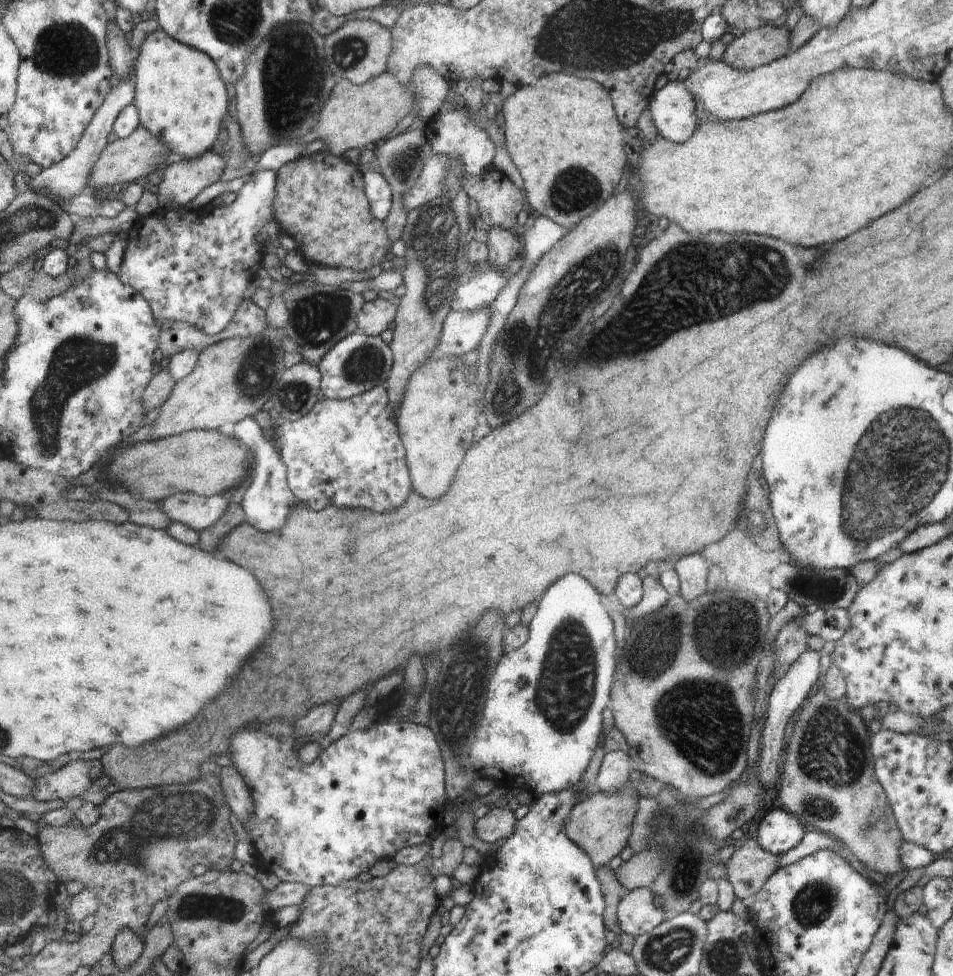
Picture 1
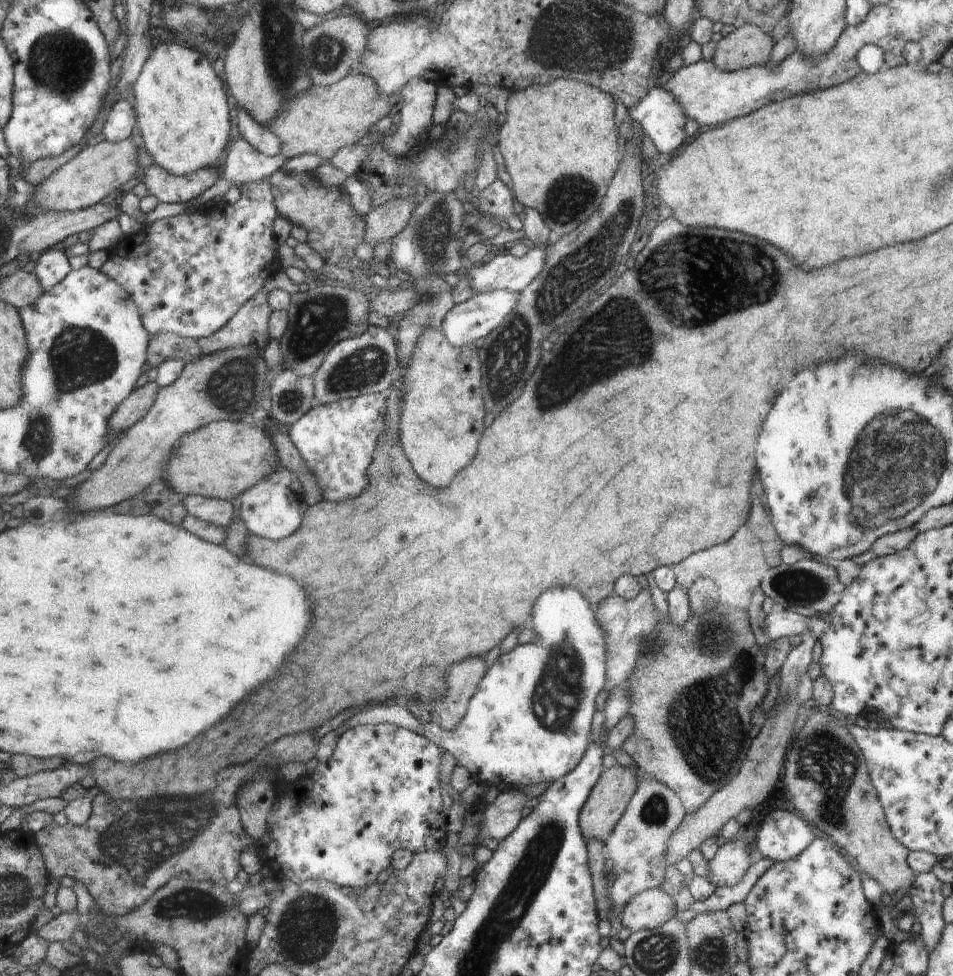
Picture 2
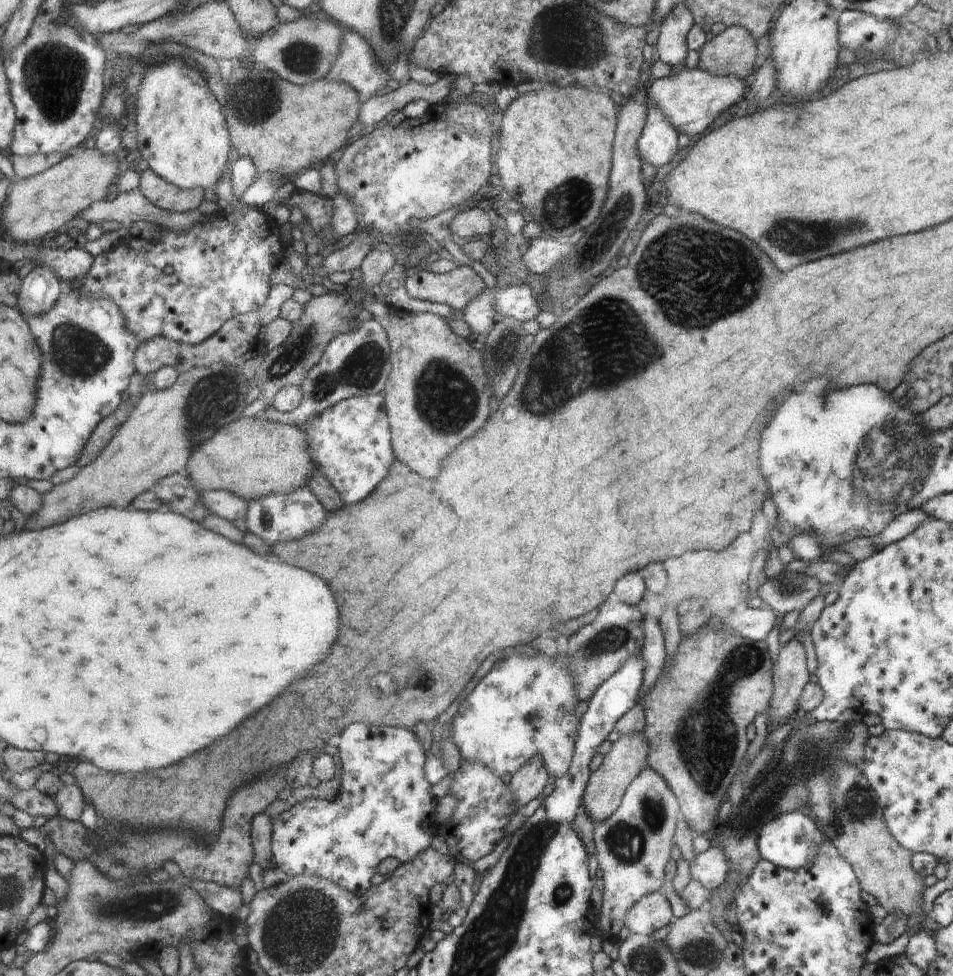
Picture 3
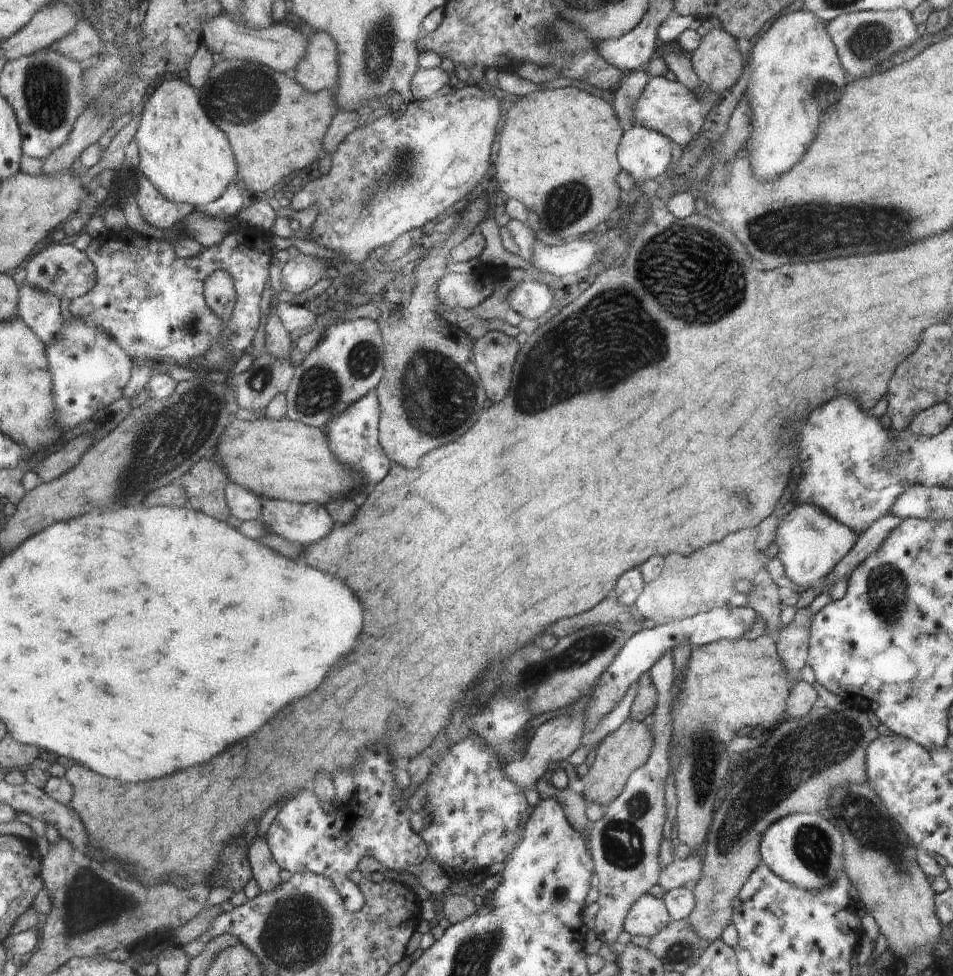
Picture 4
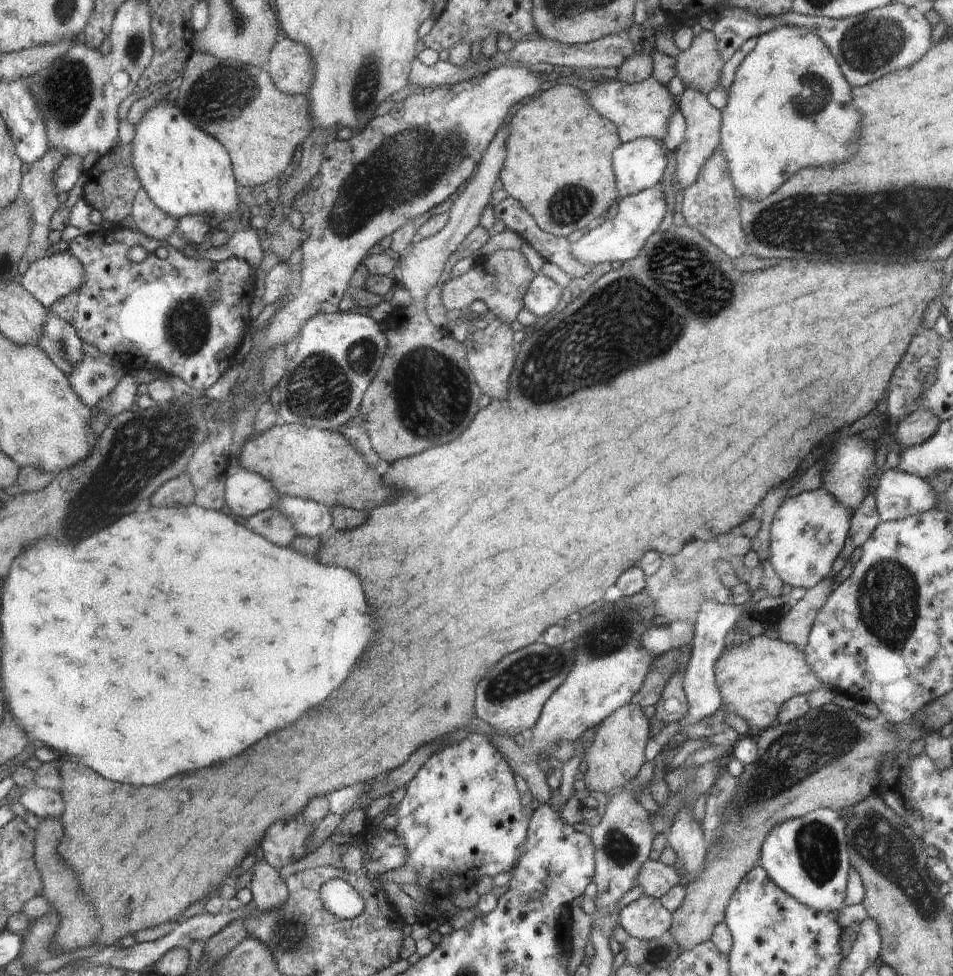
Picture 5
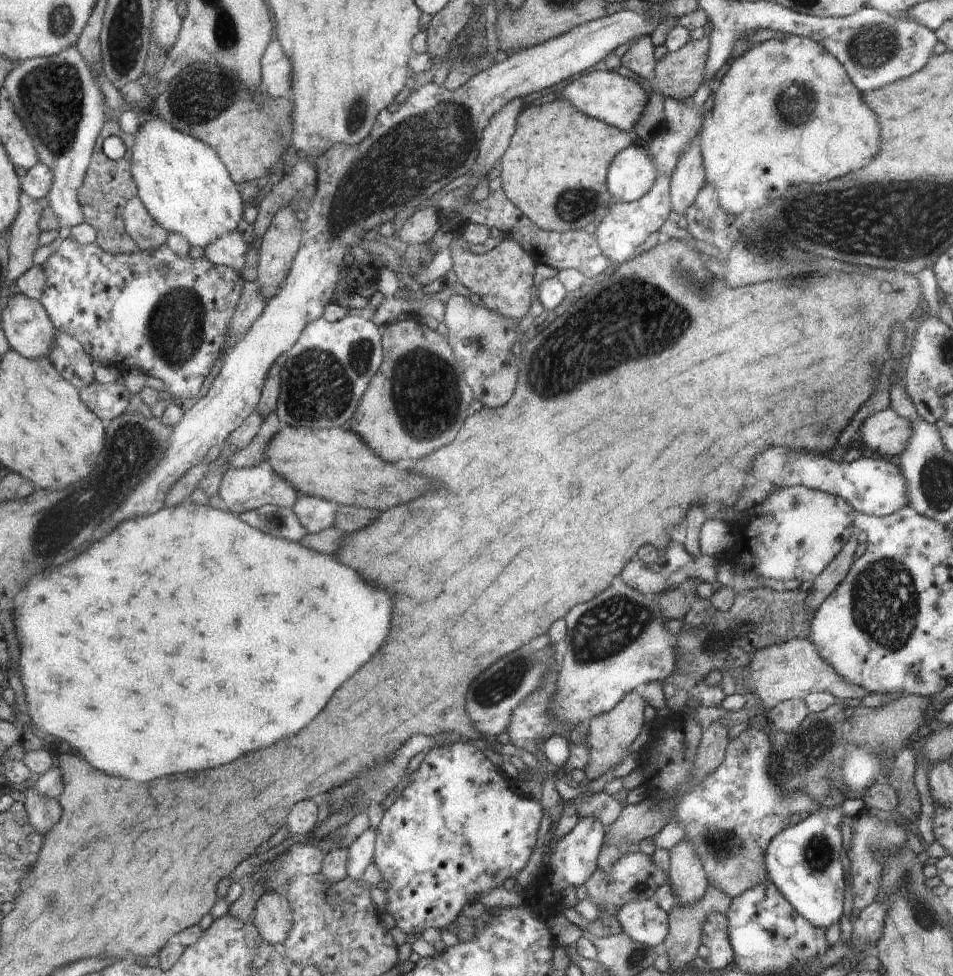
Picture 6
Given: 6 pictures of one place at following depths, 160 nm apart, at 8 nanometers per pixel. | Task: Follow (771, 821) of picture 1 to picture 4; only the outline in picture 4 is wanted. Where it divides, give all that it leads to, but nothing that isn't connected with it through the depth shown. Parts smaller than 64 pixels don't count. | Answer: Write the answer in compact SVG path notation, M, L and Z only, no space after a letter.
M792 813L768 828L759 850L762 864L774 871L780 879L804 890L820 890L833 883L843 872L844 839L842 830L832 820L818 813Z

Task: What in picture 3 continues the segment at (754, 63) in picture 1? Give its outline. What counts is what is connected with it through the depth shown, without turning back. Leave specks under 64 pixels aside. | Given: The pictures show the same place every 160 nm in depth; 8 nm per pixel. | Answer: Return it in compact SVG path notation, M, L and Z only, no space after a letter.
M740 25L727 27L701 48L698 67L713 75L746 78L756 62L756 40Z

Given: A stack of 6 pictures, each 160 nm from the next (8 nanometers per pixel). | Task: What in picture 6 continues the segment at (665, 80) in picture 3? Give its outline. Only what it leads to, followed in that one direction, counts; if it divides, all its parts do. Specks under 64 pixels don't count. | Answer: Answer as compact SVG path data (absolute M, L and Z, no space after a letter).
M600 70L588 72L584 76L572 80L558 95L568 99L572 106L575 106L585 115L600 119L602 122L615 126L627 133L632 132L635 125L639 122L640 116L644 112L644 104L648 100L644 88L636 80L613 71L603 72Z

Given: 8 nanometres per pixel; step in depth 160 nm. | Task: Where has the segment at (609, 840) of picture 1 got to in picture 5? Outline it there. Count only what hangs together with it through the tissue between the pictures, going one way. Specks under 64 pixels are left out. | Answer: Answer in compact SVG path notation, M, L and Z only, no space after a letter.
M628 703L607 716L594 728L594 732L593 742L585 752L588 764L585 784L590 790L611 795L620 786L628 786L628 782L640 772L644 764L644 746L650 738L650 724L639 706Z

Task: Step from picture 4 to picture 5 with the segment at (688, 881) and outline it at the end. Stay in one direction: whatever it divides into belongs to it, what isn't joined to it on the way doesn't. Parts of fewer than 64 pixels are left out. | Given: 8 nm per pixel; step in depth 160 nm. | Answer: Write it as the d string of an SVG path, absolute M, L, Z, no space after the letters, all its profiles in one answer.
M648 859L638 875L637 885L642 886L644 894L661 899L676 885L684 884L685 880L676 866L669 866L662 861Z

